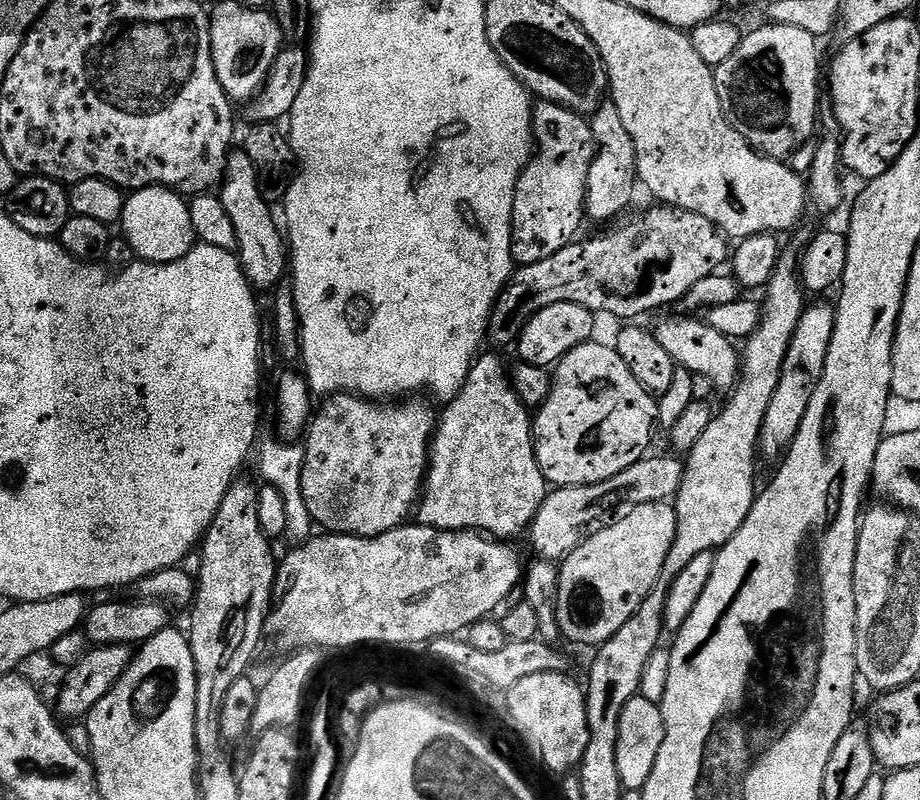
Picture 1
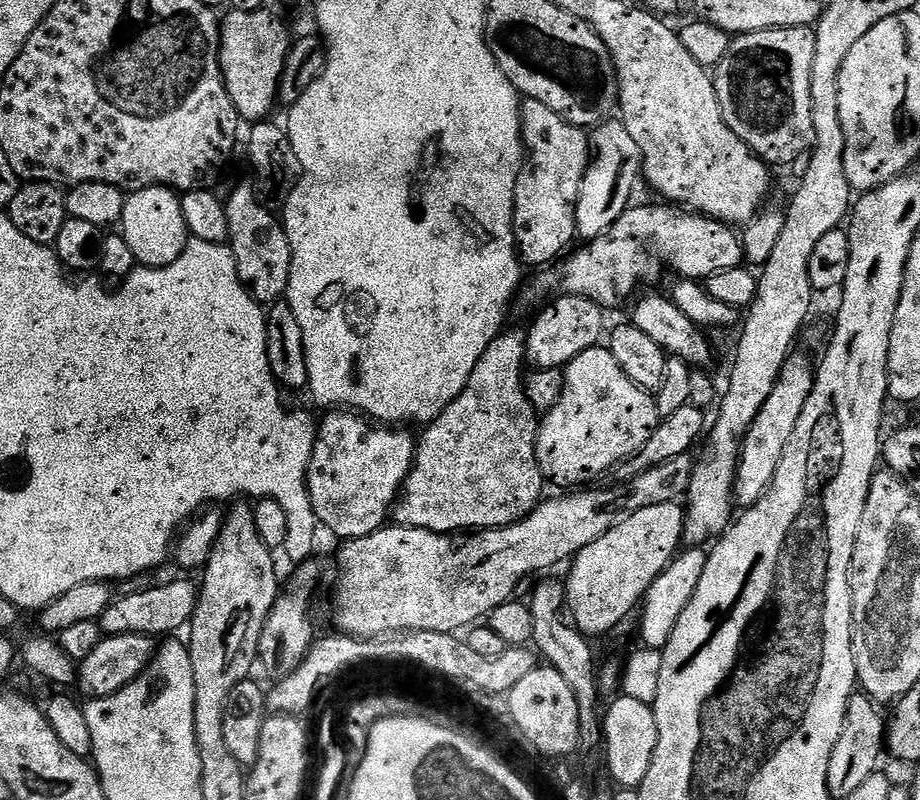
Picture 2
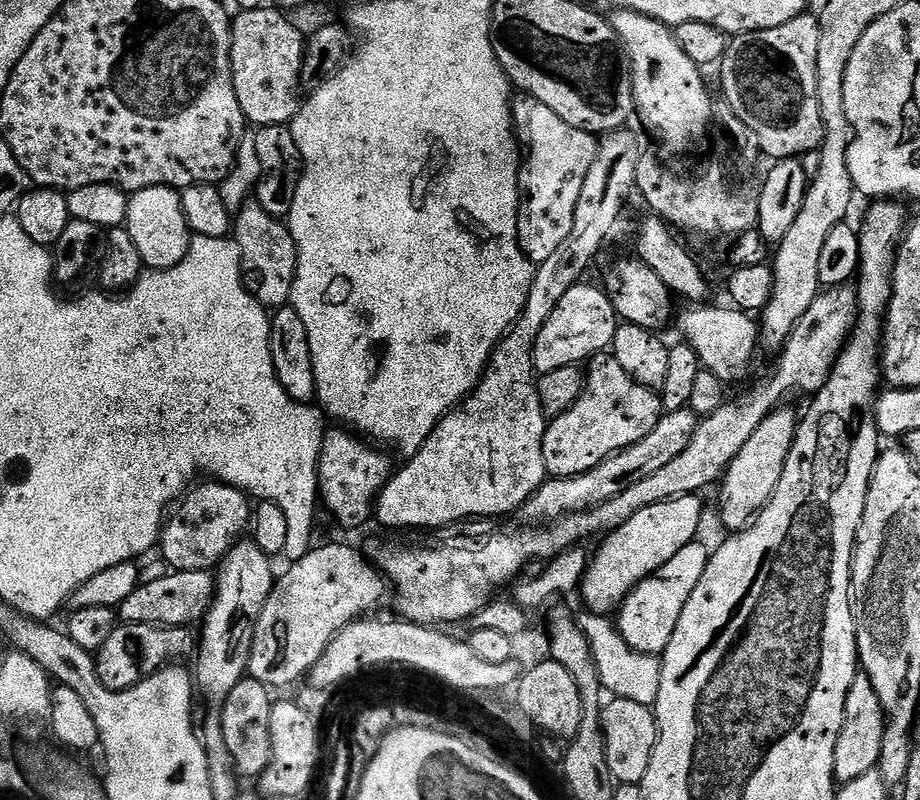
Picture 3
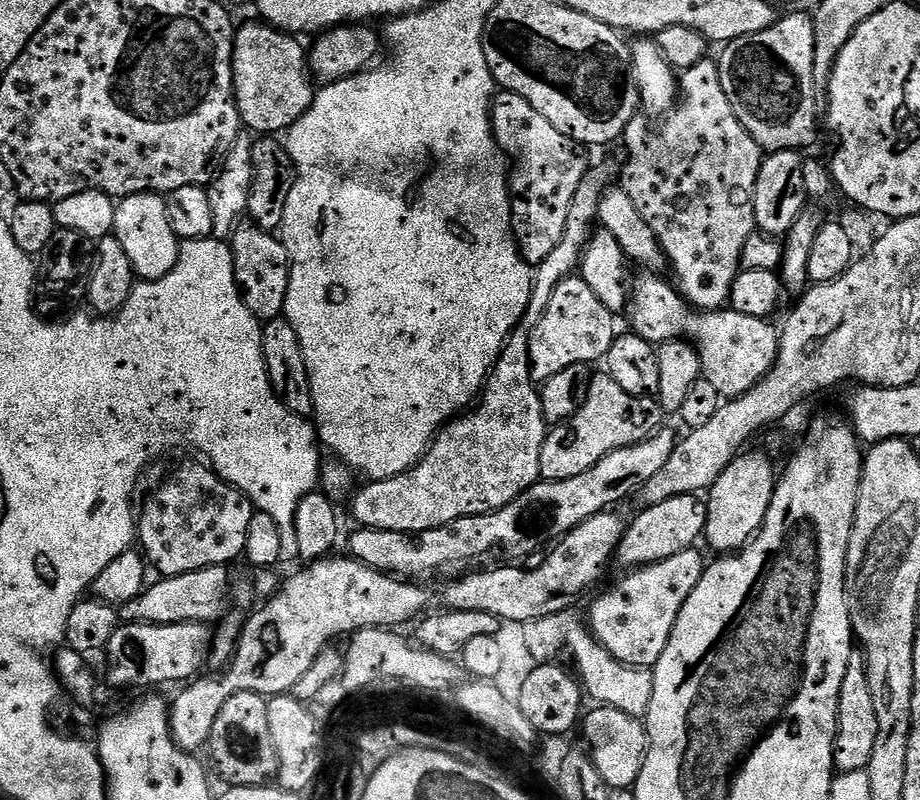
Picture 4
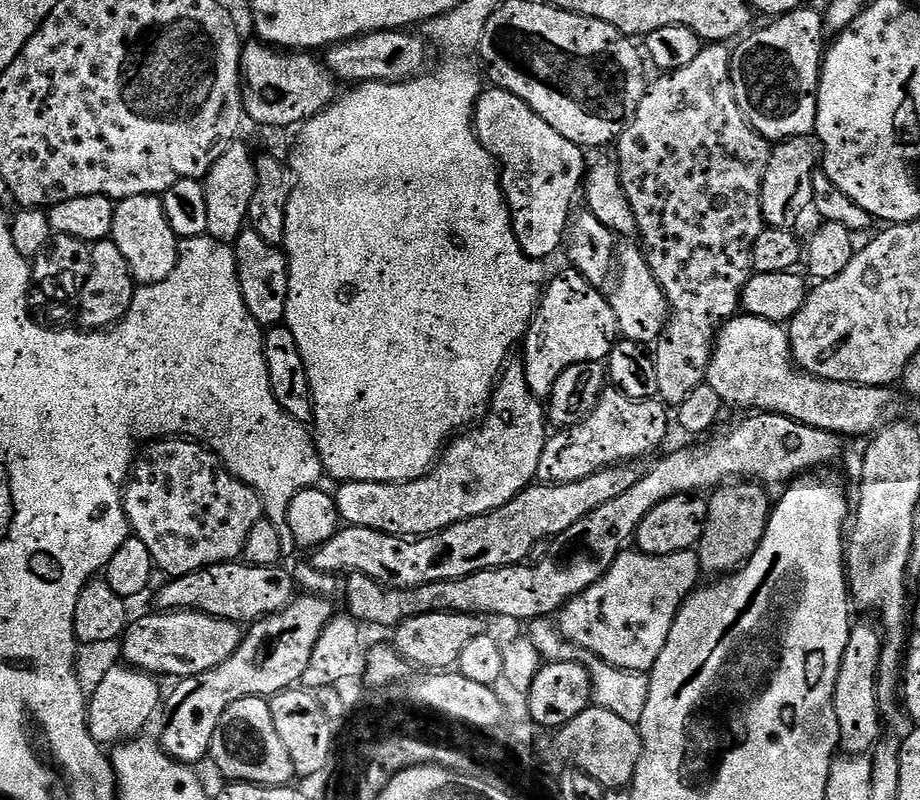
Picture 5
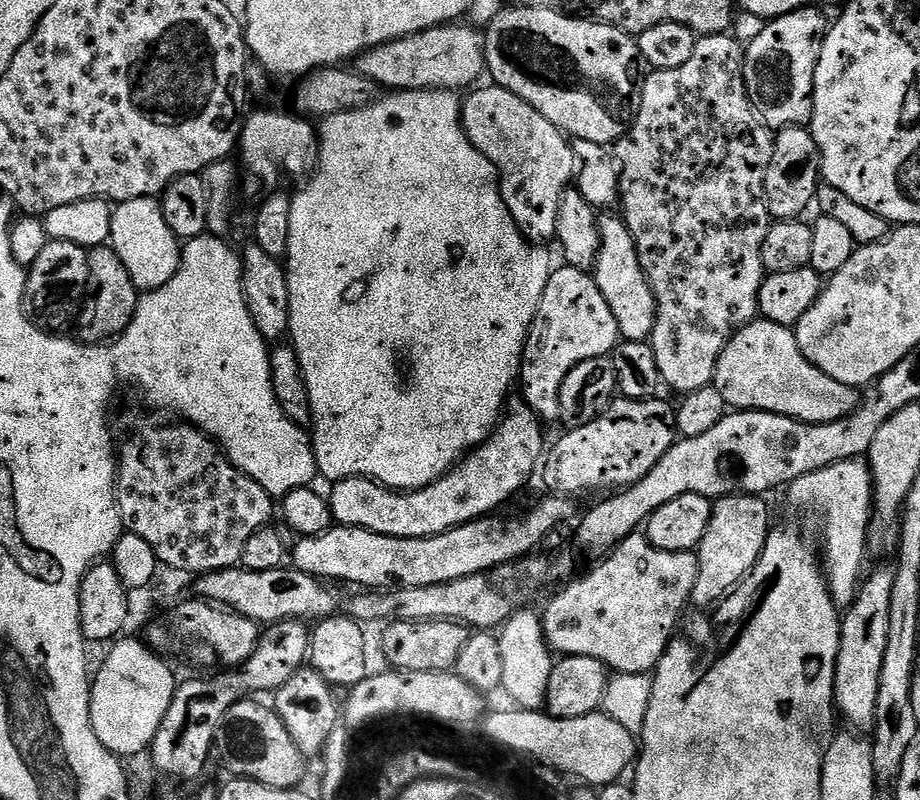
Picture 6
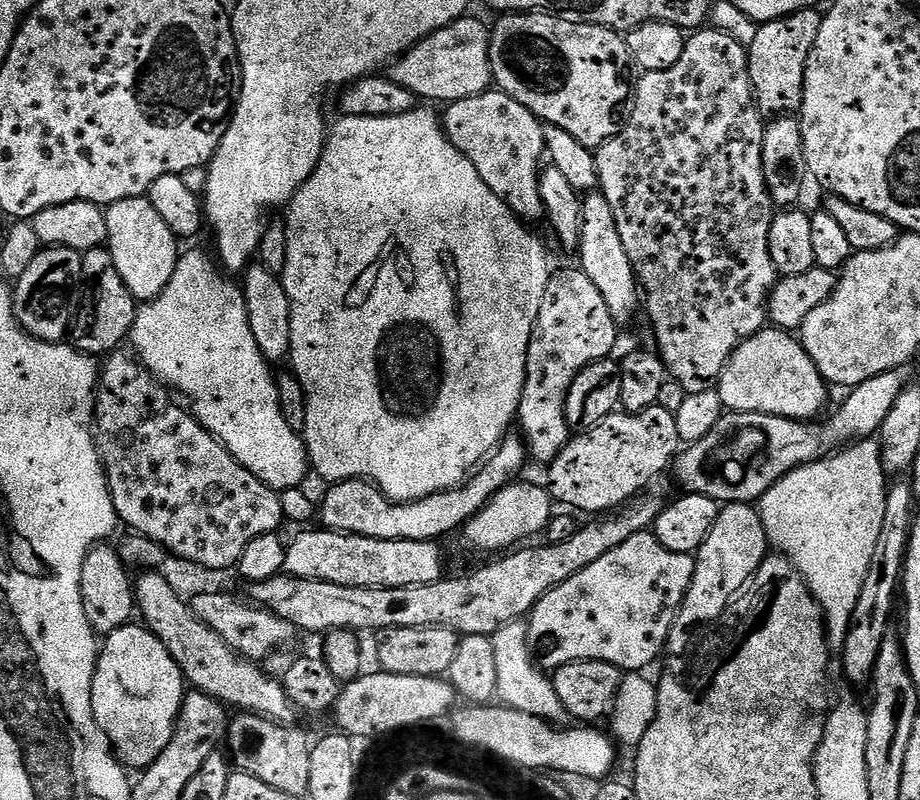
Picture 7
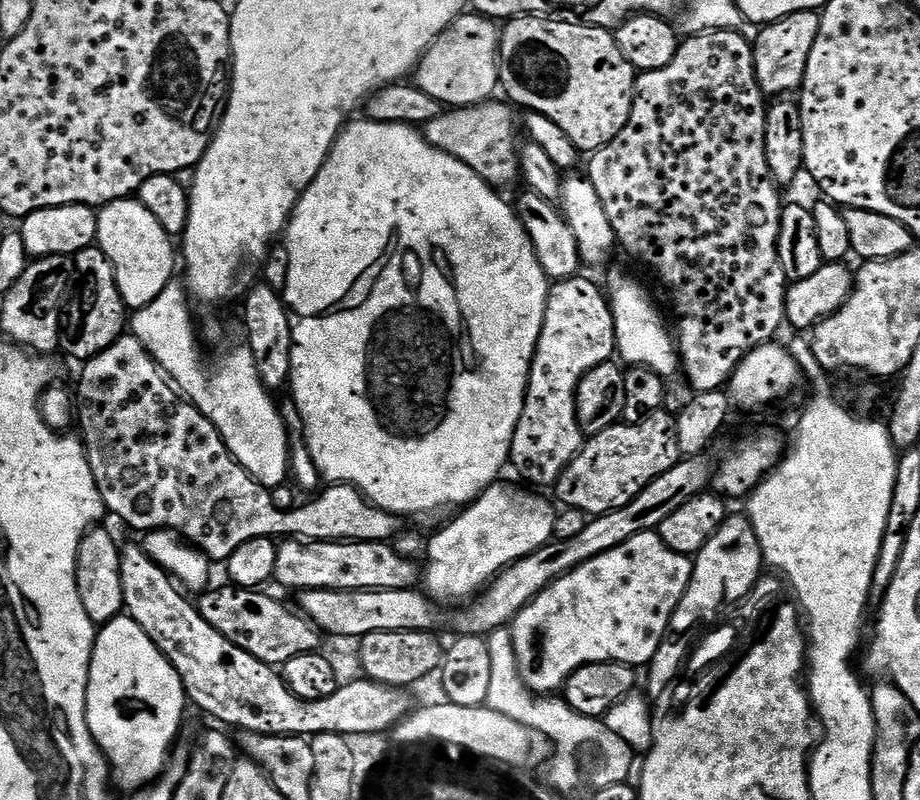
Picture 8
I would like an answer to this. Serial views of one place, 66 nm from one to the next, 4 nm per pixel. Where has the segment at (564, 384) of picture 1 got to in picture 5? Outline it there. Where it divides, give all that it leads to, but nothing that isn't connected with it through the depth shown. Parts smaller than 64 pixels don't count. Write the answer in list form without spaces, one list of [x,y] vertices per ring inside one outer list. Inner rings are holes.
[[[606,390],[581,424],[549,435],[536,480],[542,484],[569,484],[590,478],[590,474],[612,464],[639,461],[639,456],[650,455],[667,438],[668,416],[670,420],[669,409],[659,399],[632,400],[625,392]]]

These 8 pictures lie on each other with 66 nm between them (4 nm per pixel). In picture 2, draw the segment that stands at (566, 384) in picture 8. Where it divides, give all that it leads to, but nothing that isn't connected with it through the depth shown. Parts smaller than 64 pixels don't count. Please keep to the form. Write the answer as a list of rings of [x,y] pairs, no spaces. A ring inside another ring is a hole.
[[[560,294],[560,297],[544,313],[542,312],[535,317],[537,320],[533,322],[532,329],[527,329],[526,332],[528,337],[526,360],[533,369],[563,369],[571,360],[578,358],[578,354],[582,354],[582,350],[597,347],[605,335],[605,309],[596,301],[588,299],[587,296]],[[600,335],[602,335],[601,340]]]

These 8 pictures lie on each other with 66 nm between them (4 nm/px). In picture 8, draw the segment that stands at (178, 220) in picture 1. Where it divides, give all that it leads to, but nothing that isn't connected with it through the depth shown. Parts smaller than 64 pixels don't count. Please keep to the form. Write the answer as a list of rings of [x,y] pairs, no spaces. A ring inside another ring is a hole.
[[[139,199],[115,200],[99,209],[96,217],[96,244],[110,258],[114,278],[129,309],[145,308],[168,284],[173,283],[178,272],[178,248],[173,237],[162,230],[158,218],[142,206]]]

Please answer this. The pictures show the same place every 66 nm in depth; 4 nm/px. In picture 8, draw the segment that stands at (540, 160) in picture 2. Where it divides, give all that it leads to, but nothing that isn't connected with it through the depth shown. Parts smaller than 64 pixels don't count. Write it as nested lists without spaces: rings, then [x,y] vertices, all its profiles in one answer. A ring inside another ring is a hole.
[[[496,103],[473,104],[470,108],[448,108],[438,118],[426,121],[422,131],[430,146],[458,158],[458,162],[466,162],[466,166],[470,166],[470,170],[477,172],[486,183],[497,190],[504,190],[507,184],[521,179],[520,149],[516,142],[518,116],[515,116],[517,113],[507,103]]]

